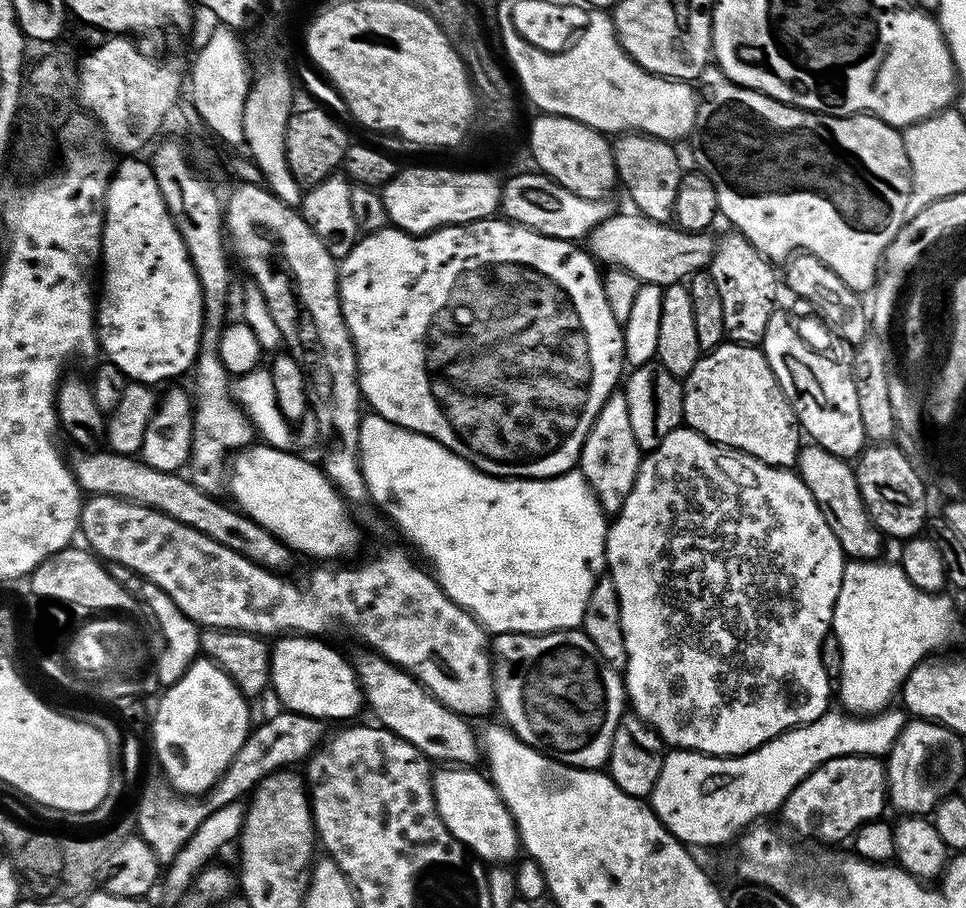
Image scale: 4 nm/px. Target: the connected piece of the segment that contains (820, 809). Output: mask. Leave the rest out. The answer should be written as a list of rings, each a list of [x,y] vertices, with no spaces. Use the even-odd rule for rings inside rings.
[[[839,756],[838,758],[830,758],[830,762],[822,762],[822,766],[818,766],[806,778],[802,778],[802,782],[798,782],[798,786],[794,786],[794,790],[786,798],[782,815],[784,820],[796,832],[801,832],[804,836],[813,836],[816,840],[821,840],[822,843],[828,844],[824,846],[836,846],[839,840],[847,841],[861,828],[866,822],[871,820],[879,820],[885,815],[884,808],[888,804],[888,770],[885,761],[878,756]]]

